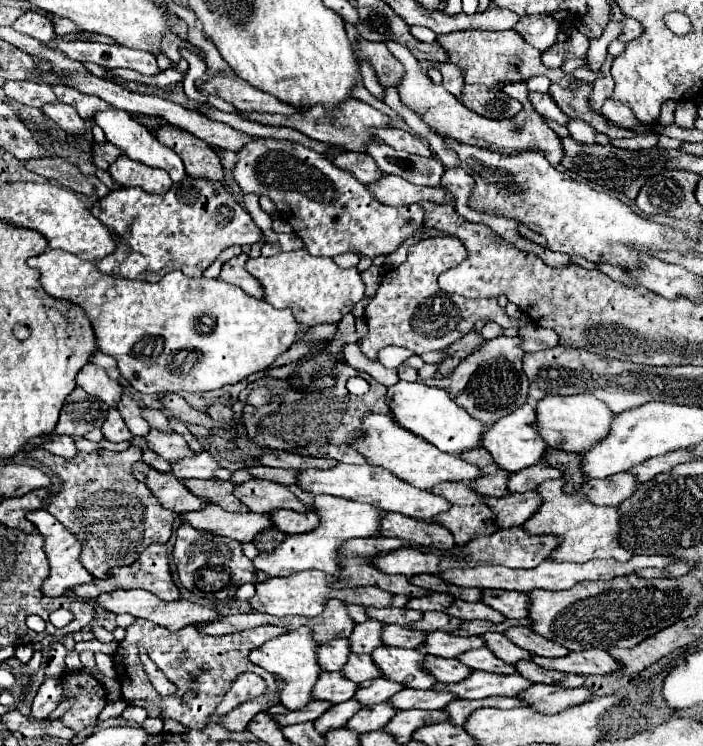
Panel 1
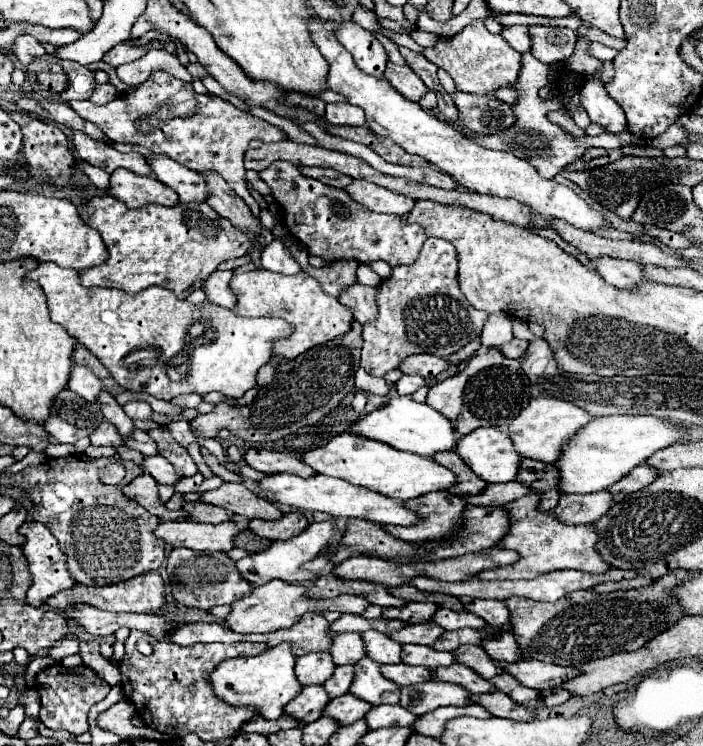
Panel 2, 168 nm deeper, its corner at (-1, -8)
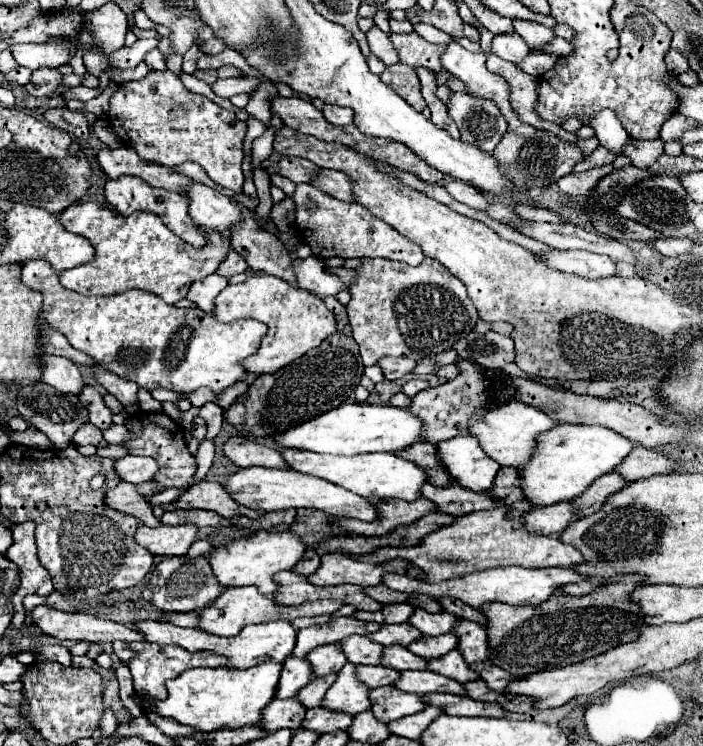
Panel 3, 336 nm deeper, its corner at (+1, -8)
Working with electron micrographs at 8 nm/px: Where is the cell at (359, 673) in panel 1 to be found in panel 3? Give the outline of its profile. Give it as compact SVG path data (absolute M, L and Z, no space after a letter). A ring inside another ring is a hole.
M324 676L324 678L312 680L310 684L306 684L306 686L296 694L298 702L300 702L304 708L316 708L316 706L320 706L322 696L324 696L326 690L334 684L334 680L336 680L336 676Z

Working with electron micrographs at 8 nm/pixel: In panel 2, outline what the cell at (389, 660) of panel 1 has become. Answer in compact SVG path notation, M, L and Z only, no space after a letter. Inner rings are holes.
M368 656L360 660L356 664L356 684L352 684L352 694L370 700L374 706L400 704L402 686L384 678L380 668L382 664Z

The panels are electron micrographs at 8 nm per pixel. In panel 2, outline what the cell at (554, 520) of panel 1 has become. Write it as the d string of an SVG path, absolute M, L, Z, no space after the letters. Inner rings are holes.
M530 492L520 500L508 504L508 512L512 512L512 532L504 536L498 544L502 548L512 548L520 554L518 564L510 568L494 568L482 572L478 578L484 580L522 580L536 578L554 570L582 570L582 572L608 572L610 564L602 558L602 554L594 548L598 542L598 530L594 524L566 524L554 512L538 510L540 496L538 492Z

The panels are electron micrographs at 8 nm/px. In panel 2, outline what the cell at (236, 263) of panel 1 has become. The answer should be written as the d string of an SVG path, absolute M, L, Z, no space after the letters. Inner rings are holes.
M216 270L206 282L204 282L204 290L210 302L220 304L224 308L234 308L238 302L238 296L232 292L230 288L230 280L232 280L234 272L232 270Z

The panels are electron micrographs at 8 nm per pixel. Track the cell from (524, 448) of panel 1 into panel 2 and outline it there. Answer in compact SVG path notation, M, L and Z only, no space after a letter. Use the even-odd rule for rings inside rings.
M478 428L462 436L456 452L488 484L516 480L522 462L510 434L500 428Z

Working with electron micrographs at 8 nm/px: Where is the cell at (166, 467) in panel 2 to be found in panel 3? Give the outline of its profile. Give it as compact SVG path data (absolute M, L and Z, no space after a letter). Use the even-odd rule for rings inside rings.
M124 456L124 458L114 460L114 470L120 476L120 480L140 484L140 482L148 482L154 478L158 464L156 460L150 460L146 456L144 458L142 456Z

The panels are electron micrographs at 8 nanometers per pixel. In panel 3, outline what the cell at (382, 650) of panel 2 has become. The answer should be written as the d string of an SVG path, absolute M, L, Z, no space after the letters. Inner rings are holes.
M348 636L346 640L338 642L340 650L344 652L346 660L354 666L358 664L378 664L384 646L374 644L368 636Z

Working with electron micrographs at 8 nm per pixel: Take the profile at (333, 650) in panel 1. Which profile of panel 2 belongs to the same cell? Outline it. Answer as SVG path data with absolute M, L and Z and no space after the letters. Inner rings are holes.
M312 652L296 660L296 676L304 686L308 684L324 684L336 670L330 652Z

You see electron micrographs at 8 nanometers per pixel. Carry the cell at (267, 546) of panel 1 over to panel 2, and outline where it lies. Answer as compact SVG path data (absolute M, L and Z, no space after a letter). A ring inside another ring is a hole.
M242 530L240 536L236 536L236 540L234 540L234 546L240 546L240 548L244 548L248 552L264 552L270 544L272 544L270 540L258 536L258 534L250 532L250 530Z

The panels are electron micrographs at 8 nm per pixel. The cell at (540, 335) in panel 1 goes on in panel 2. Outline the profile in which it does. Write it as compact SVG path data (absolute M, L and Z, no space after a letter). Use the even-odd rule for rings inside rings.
M514 338L510 344L502 346L500 350L502 350L502 354L504 354L506 358L522 358L524 352L528 350L528 346L530 346L528 340L518 340L518 338Z

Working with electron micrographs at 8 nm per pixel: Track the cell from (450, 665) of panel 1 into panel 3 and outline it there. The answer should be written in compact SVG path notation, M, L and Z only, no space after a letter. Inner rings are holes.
M356 666L356 672L358 672L358 680L362 684L368 684L370 690L374 690L378 686L392 684L400 674L400 672L394 672L390 668L382 668L382 666L362 666L362 668Z

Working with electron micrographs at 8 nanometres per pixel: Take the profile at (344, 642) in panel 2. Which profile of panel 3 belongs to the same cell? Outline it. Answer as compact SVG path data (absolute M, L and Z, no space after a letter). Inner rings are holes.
M326 644L326 646L314 648L310 654L306 654L306 660L312 666L312 672L316 678L336 674L346 664L346 656L342 656L342 652L338 652L336 644Z

